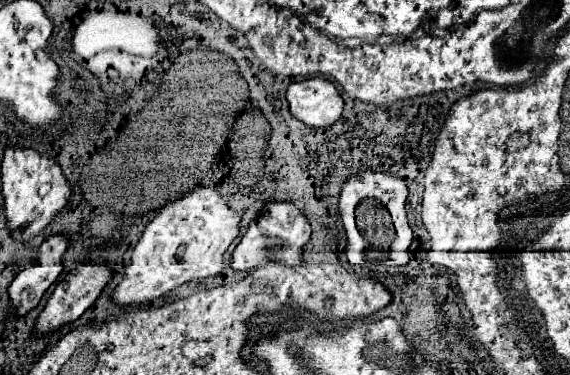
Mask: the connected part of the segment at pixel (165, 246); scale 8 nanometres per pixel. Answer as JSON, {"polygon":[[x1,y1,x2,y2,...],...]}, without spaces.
{"polygon":[[210,187,194,191,182,197,180,201,166,205,142,233,138,245,134,247,132,263,126,267,124,279,112,291,110,301,118,307,146,305,188,281,198,281,210,275,218,275,222,271,222,255,238,235,238,223,240,223,240,215,226,205,226,201,220,197,216,189,210,189]]}

